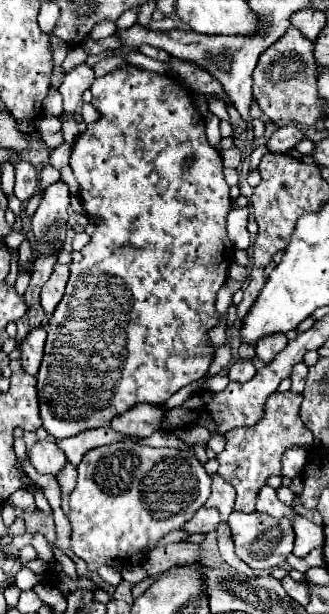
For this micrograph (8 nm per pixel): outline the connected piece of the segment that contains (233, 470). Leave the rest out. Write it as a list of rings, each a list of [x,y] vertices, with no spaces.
[[[272,393],[264,405],[264,415],[258,425],[238,427],[226,433],[226,449],[216,455],[220,469],[218,475],[226,479],[236,489],[234,511],[252,513],[256,505],[256,495],[266,485],[268,477],[280,475],[282,455],[294,445],[312,445],[312,433],[300,421],[300,403],[302,395],[298,393]]]

